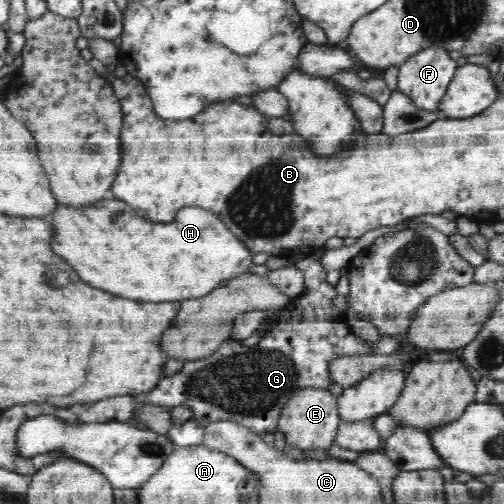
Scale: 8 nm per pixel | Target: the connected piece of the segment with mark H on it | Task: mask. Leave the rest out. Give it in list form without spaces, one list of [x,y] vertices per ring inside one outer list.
[[[112,195],[94,202],[92,206],[64,206],[58,203],[56,210],[47,218],[52,226],[52,248],[60,254],[78,276],[94,288],[108,288],[112,294],[144,300],[144,302],[172,302],[172,300],[189,300],[200,298],[212,292],[218,282],[238,278],[253,266],[253,254],[246,245],[242,244],[216,214],[208,210],[200,210],[196,206],[180,210],[180,214],[169,223],[158,223],[136,216],[135,210],[123,200],[112,200]]]

